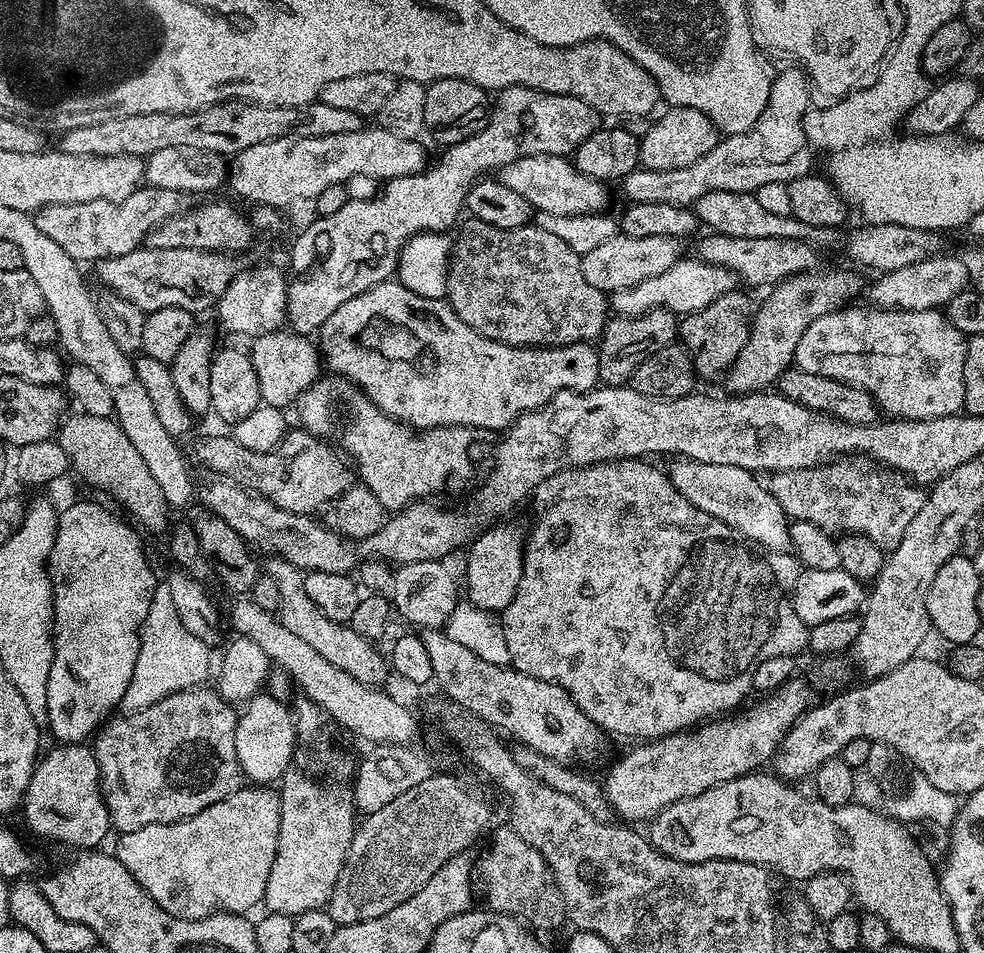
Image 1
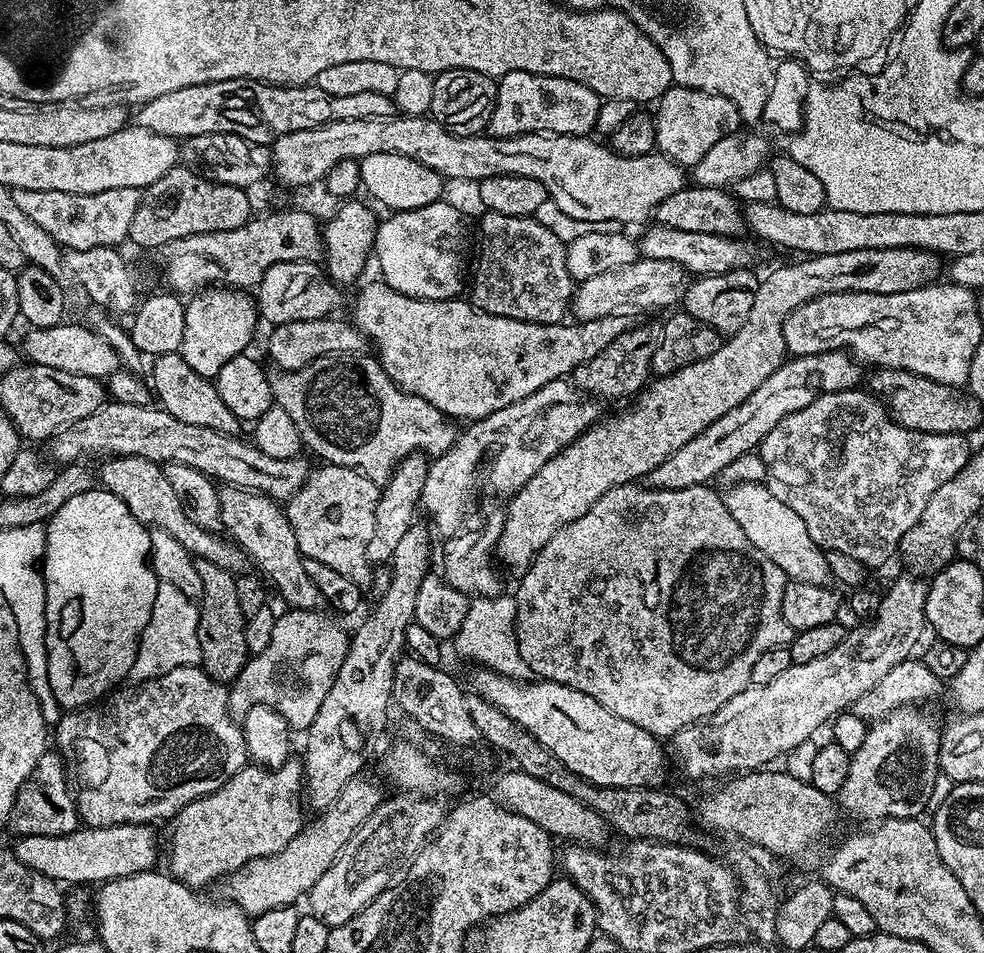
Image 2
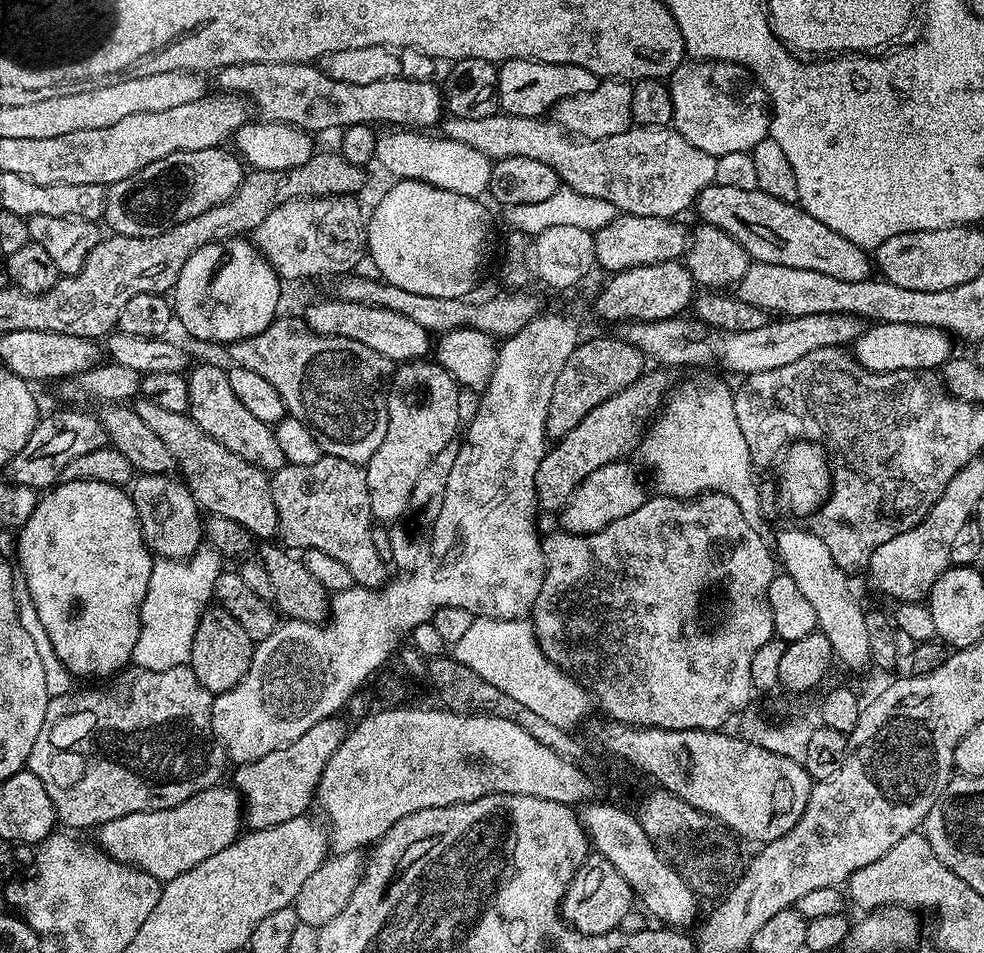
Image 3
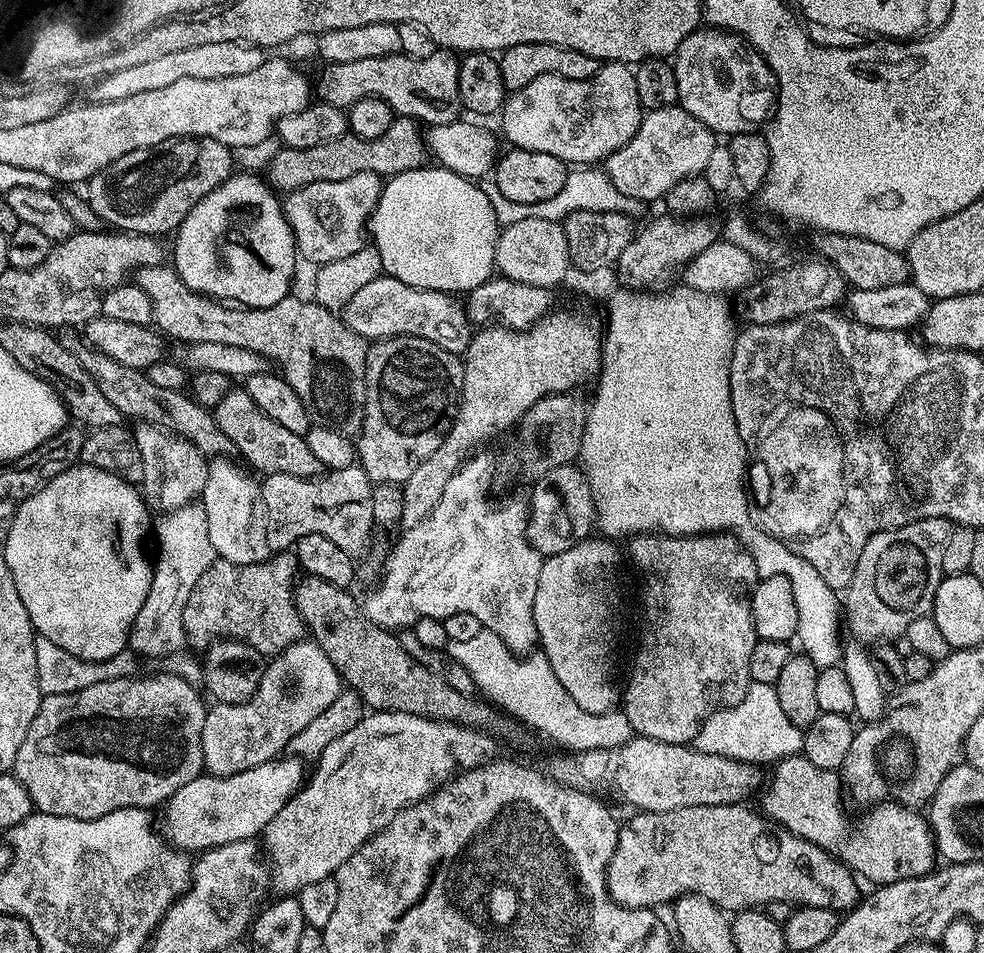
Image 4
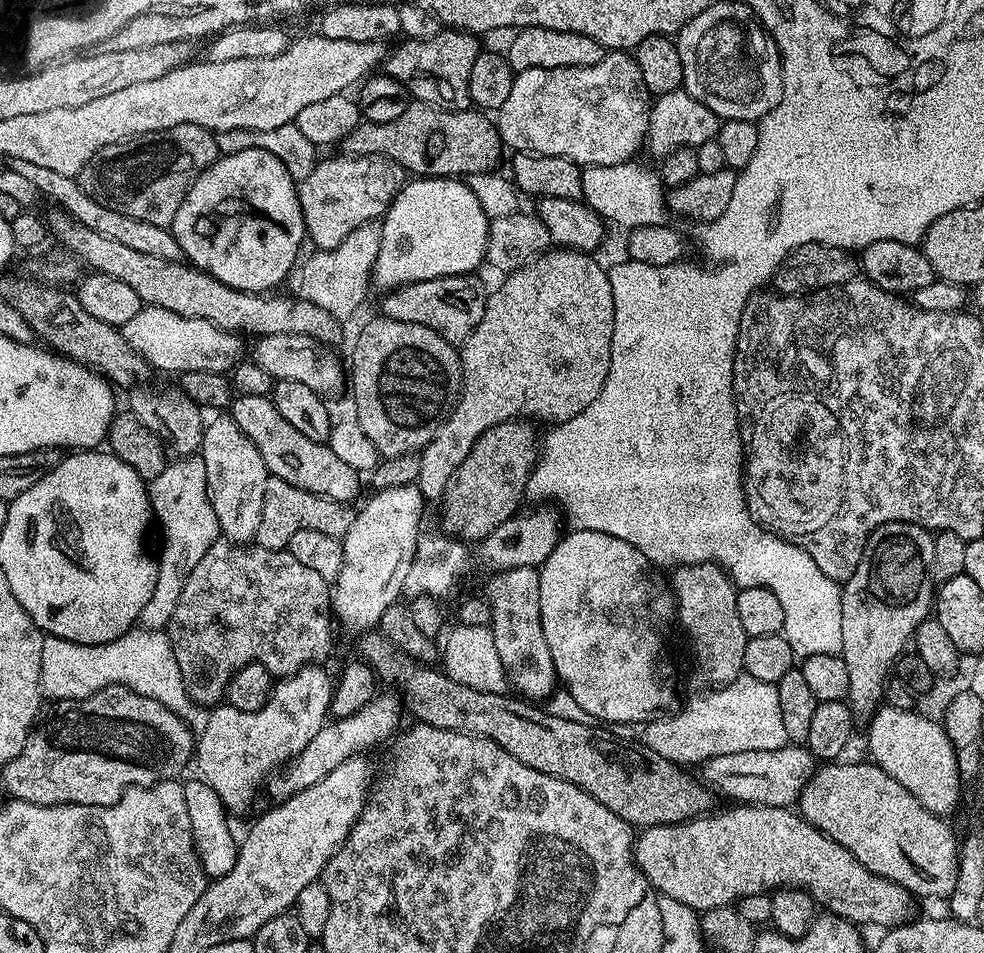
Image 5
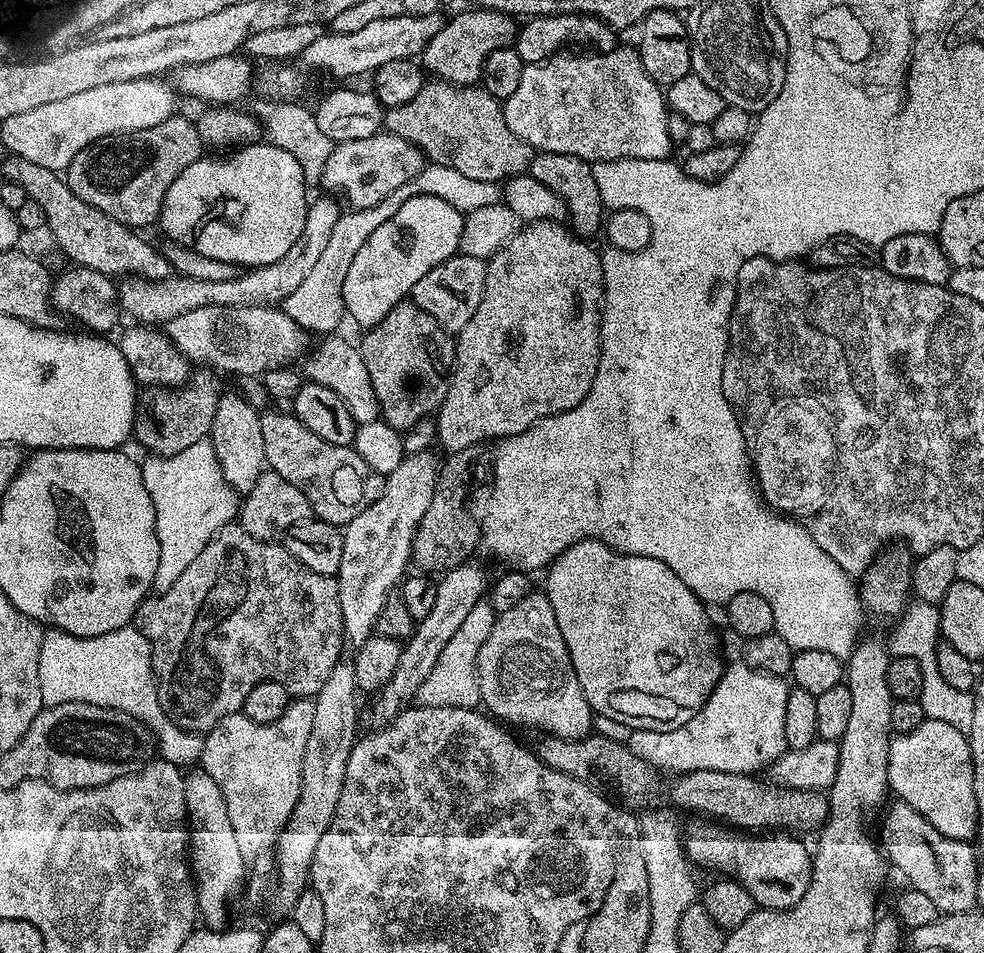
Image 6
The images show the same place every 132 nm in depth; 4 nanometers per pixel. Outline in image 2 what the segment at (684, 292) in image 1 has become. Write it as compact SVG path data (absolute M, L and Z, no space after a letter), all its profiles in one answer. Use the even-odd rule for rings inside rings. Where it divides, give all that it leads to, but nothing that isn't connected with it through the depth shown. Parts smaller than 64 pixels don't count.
M638 258L625 268L606 270L606 274L594 274L594 278L579 281L574 288L570 312L577 321L582 321L614 316L628 310L624 308L671 309L683 301L689 283L689 273L674 262Z

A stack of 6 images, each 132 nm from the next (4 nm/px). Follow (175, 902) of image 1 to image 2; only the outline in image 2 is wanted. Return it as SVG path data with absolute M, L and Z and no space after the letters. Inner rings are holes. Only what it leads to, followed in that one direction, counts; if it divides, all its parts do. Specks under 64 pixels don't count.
M289 758L284 764L277 768L263 767L258 763L249 763L242 770L238 770L238 774L234 774L234 778L230 778L218 790L214 790L210 794L206 794L201 800L195 800L185 806L179 814L173 816L170 821L172 833L168 836L168 864L171 875L182 883L188 885L193 890L203 889L203 884L208 884L211 880L219 881L221 878L227 878L230 873L236 872L243 864L248 864L252 860L257 860L263 856L278 854L278 850L282 850L290 842L290 838L294 838L300 832L306 823L306 816L300 813L300 804L302 808L302 793L304 792L304 766L299 759Z

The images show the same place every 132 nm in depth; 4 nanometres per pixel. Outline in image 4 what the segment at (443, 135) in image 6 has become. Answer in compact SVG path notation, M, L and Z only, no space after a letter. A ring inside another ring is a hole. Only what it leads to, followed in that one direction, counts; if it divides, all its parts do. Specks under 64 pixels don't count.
M396 118L393 119L390 130L382 134L382 138L363 140L347 134L318 146L310 146L309 149L281 147L273 160L268 162L266 180L277 193L287 194L302 186L310 186L310 182L338 182L338 178L350 178L363 172L391 178L406 170L423 168L429 160L429 148L421 125L414 120Z

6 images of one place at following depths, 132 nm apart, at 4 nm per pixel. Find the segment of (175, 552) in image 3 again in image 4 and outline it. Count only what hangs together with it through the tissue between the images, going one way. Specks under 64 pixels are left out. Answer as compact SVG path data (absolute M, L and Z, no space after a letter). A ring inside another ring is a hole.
M137 423L132 436L142 454L142 489L144 503L153 513L173 512L182 506L199 501L204 494L209 461L189 440L182 440L174 432L167 432L153 424Z

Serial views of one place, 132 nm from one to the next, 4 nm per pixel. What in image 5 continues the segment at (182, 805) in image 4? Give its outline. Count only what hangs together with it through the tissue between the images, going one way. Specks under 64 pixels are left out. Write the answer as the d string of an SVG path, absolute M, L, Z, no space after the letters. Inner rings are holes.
M381 691L370 702L366 702L366 706L358 710L358 714L325 723L324 728L318 730L318 734L314 734L310 742L306 742L306 746L293 760L289 760L279 771L267 777L266 788L268 784L268 792L273 796L271 799L279 802L287 796L293 796L295 792L306 790L306 786L322 782L322 778L326 778L330 770L338 770L338 766L342 766L342 762L346 762L352 756L368 754L371 748L378 747L383 740L391 741L401 727L400 712L402 713L401 697Z

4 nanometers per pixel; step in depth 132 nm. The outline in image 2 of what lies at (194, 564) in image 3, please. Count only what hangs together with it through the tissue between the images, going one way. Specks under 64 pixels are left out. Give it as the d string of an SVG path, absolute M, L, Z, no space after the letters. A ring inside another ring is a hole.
M162 582L154 598L154 610L150 610L150 622L146 622L146 630L142 630L131 679L139 682L170 674L170 670L197 667L200 664L199 617L197 601L186 598L186 594L182 594L182 590L177 590L175 586Z

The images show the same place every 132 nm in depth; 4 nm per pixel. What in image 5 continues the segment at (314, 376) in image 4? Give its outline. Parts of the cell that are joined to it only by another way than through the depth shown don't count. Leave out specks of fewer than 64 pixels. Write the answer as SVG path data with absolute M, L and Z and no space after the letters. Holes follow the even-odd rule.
M63 209L51 210L46 216L46 223L53 237L55 234L63 243L61 245L85 267L90 266L91 271L118 278L133 287L141 303L162 306L163 309L174 310L183 317L202 318L227 332L253 332L253 337L256 338L290 334L311 338L324 346L332 346L330 344L340 336L341 321L335 320L330 313L322 310L322 306L314 306L314 302L303 298L291 300L288 296L270 297L255 292L240 292L237 288L218 282L218 278L214 278L210 273L195 269L187 263L151 257L150 254L139 253L138 250L120 245L110 238L102 238L97 231L90 230L72 219Z

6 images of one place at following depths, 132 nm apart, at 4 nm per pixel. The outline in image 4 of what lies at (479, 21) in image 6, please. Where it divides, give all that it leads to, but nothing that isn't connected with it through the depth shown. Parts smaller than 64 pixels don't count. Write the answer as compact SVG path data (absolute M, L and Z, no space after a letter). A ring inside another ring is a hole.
M437 50L430 54L430 58L410 58L406 55L383 56L382 58L362 58L359 62L342 62L341 64L323 65L324 69L320 72L320 77L314 80L314 92L321 101L330 106L347 110L354 102L367 96L377 96L382 98L392 107L393 113L397 117L405 120L414 120L424 126L437 124L454 123L459 121L462 116L460 107L460 95L458 94L458 70L460 60L451 51Z

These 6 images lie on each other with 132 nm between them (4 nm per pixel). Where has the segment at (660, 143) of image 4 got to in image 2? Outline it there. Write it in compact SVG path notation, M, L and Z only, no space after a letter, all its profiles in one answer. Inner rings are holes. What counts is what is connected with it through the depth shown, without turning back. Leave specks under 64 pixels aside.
M431 115L427 116L387 116L385 120L382 118L366 118L365 120L330 120L327 124L311 128L310 130L294 130L290 134L282 134L275 137L274 143L271 145L271 171L276 174L277 178L284 184L289 184L289 189L295 190L302 187L303 184L312 184L316 181L323 181L324 175L330 170L330 166L334 166L343 160L361 160L364 156L370 154L398 154L405 155L406 158L413 159L414 162L421 163L422 166L434 170L443 178L452 180L473 180L479 182L490 178L491 176L521 176L522 178L534 178L538 182L542 182L542 186L546 186L548 191L548 199L552 200L558 206L558 210L562 210L562 214L570 214L570 218L578 218L582 222L590 222L593 226L608 226L611 220L617 220L620 224L640 224L643 225L644 219L651 217L655 213L656 208L662 202L666 202L666 198L670 198L670 194L674 194L674 190L682 190L686 187L686 172L681 165L675 164L669 156L661 156L659 151L653 150L645 154L645 156L619 156L615 150L607 143L599 144L598 141L592 140L588 136L554 136L546 132L531 132L530 134L522 134L521 136L511 136L510 138L502 138L501 136L490 136L487 134L477 134L474 136L456 136L453 132L449 132L447 128L443 128L437 120L433 120Z

